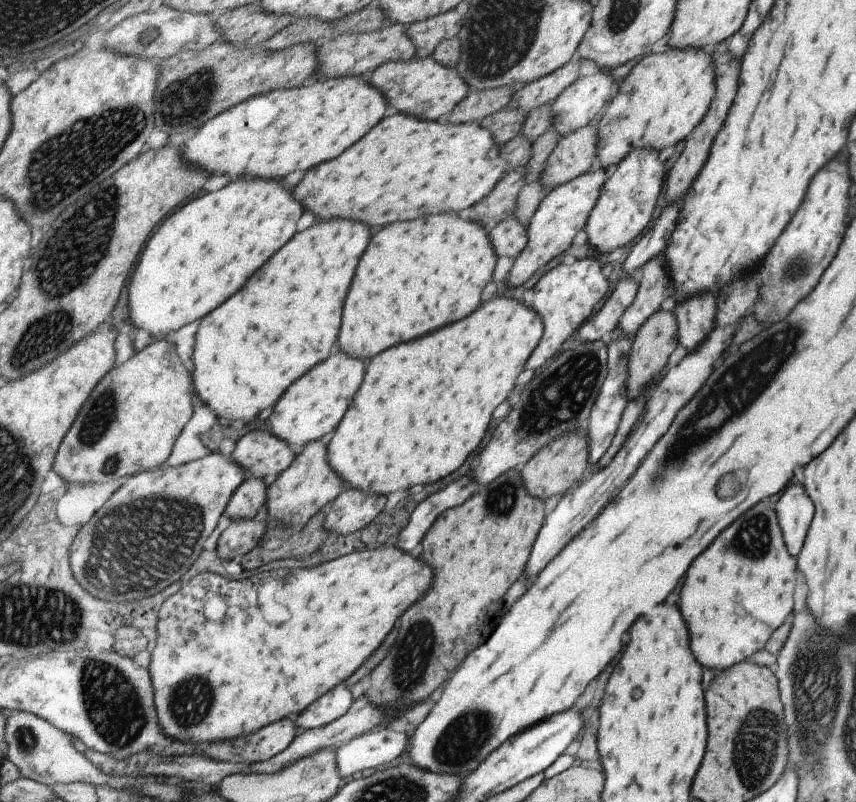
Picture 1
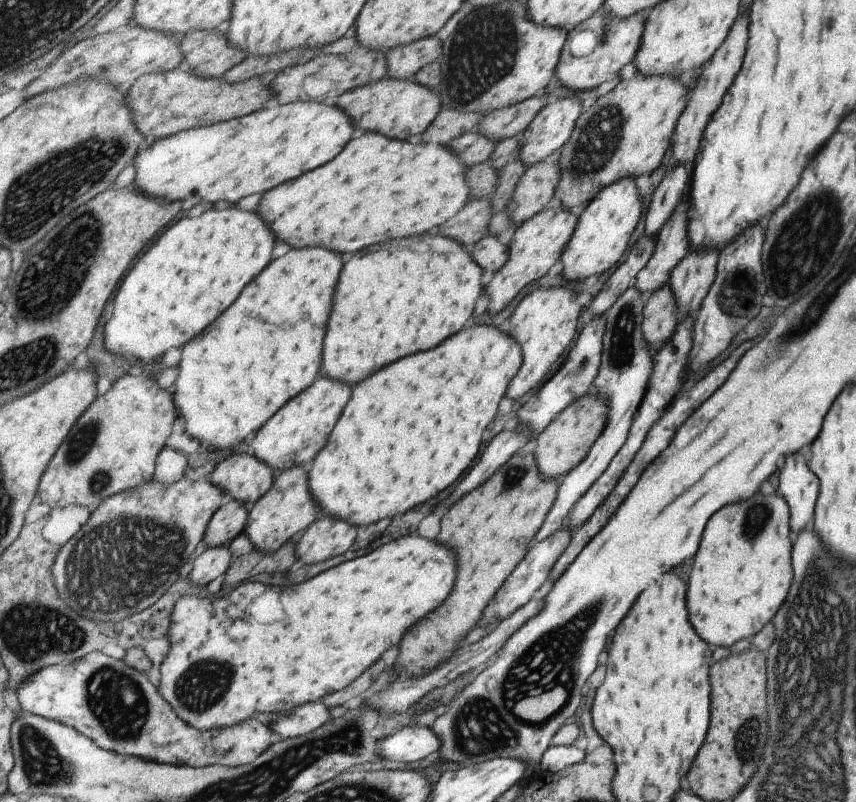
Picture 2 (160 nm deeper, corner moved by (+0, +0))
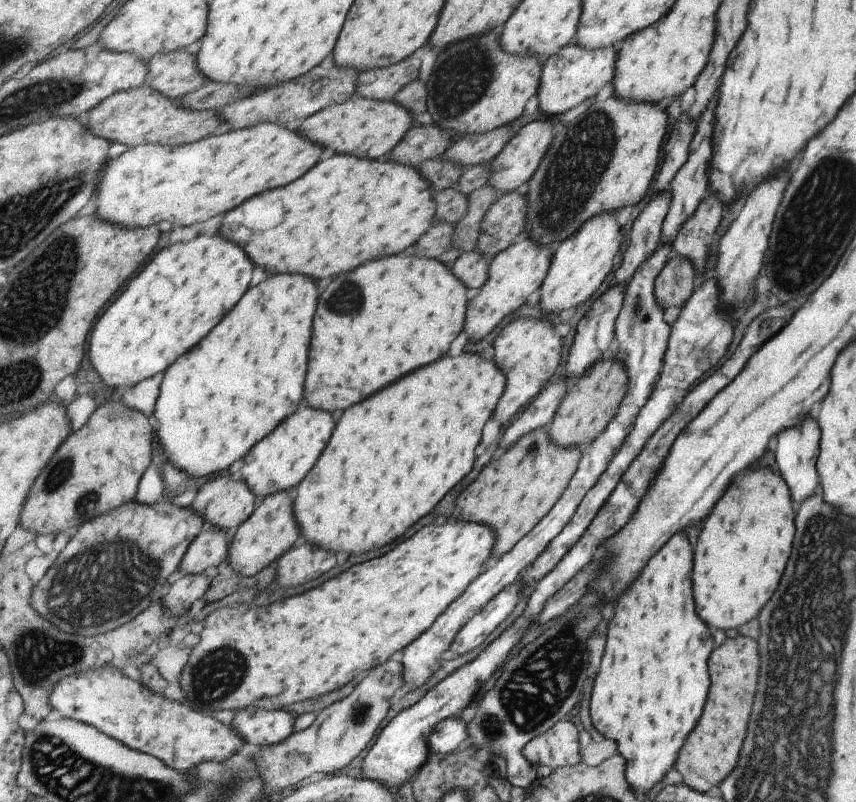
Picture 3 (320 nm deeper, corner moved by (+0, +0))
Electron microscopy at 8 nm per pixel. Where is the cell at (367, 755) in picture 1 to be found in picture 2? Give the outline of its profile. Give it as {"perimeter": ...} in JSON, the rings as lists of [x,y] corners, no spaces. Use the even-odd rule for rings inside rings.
{"perimeter":[[[410,725],[399,728],[397,732],[382,738],[380,753],[387,765],[393,762],[415,762],[423,760],[442,749],[442,740],[433,731],[433,727]]]}

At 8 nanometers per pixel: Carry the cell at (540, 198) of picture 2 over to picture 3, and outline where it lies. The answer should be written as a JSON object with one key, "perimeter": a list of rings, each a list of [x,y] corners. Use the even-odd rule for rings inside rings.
{"perimeter":[[[509,193],[498,198],[486,212],[478,240],[478,252],[493,259],[523,234],[526,225],[526,194]]]}

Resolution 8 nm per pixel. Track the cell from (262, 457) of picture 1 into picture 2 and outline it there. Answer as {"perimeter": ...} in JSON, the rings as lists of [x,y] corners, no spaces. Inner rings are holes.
{"perimeter":[[[251,452],[231,455],[229,458],[215,465],[213,472],[209,476],[210,481],[229,496],[229,500],[237,501],[246,505],[251,512],[256,502],[263,498],[264,494],[274,485],[275,470],[261,462]]]}

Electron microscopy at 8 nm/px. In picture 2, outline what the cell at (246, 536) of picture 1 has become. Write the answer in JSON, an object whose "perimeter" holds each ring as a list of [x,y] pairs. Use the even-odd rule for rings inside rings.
{"perimeter":[[[228,547],[205,549],[189,569],[188,578],[193,585],[205,587],[209,582],[221,578],[232,563],[232,554]]]}

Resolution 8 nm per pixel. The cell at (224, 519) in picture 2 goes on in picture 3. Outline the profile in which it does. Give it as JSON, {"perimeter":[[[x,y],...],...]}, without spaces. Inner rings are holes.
{"perimeter":[[[211,526],[194,540],[182,560],[180,570],[185,572],[185,575],[203,575],[206,570],[227,562],[232,534]]]}

